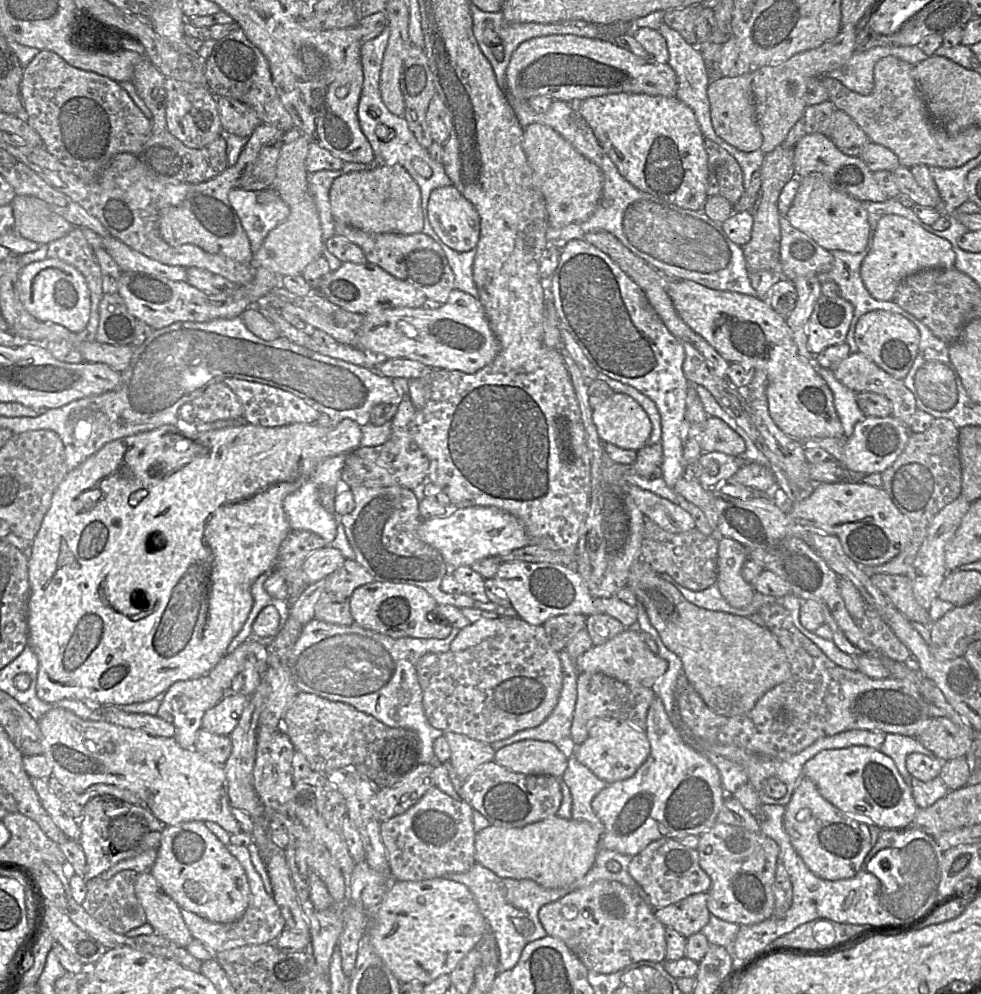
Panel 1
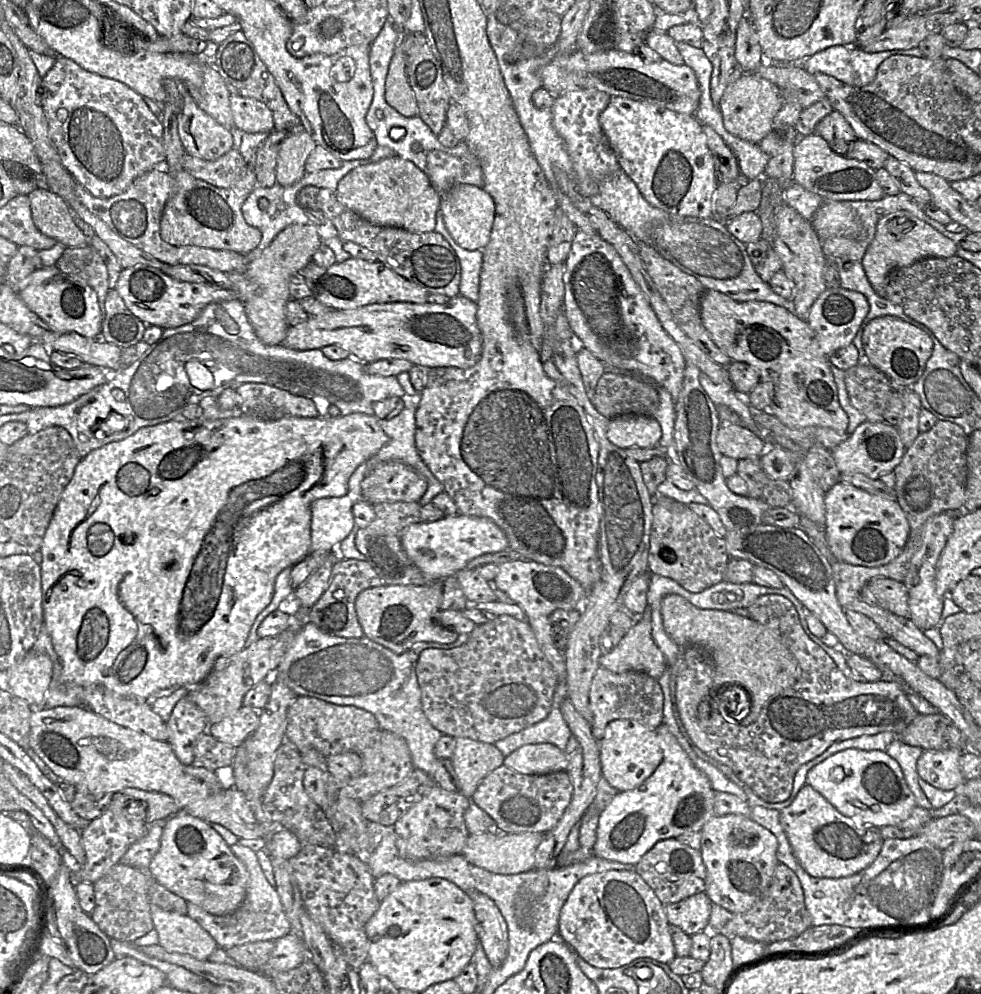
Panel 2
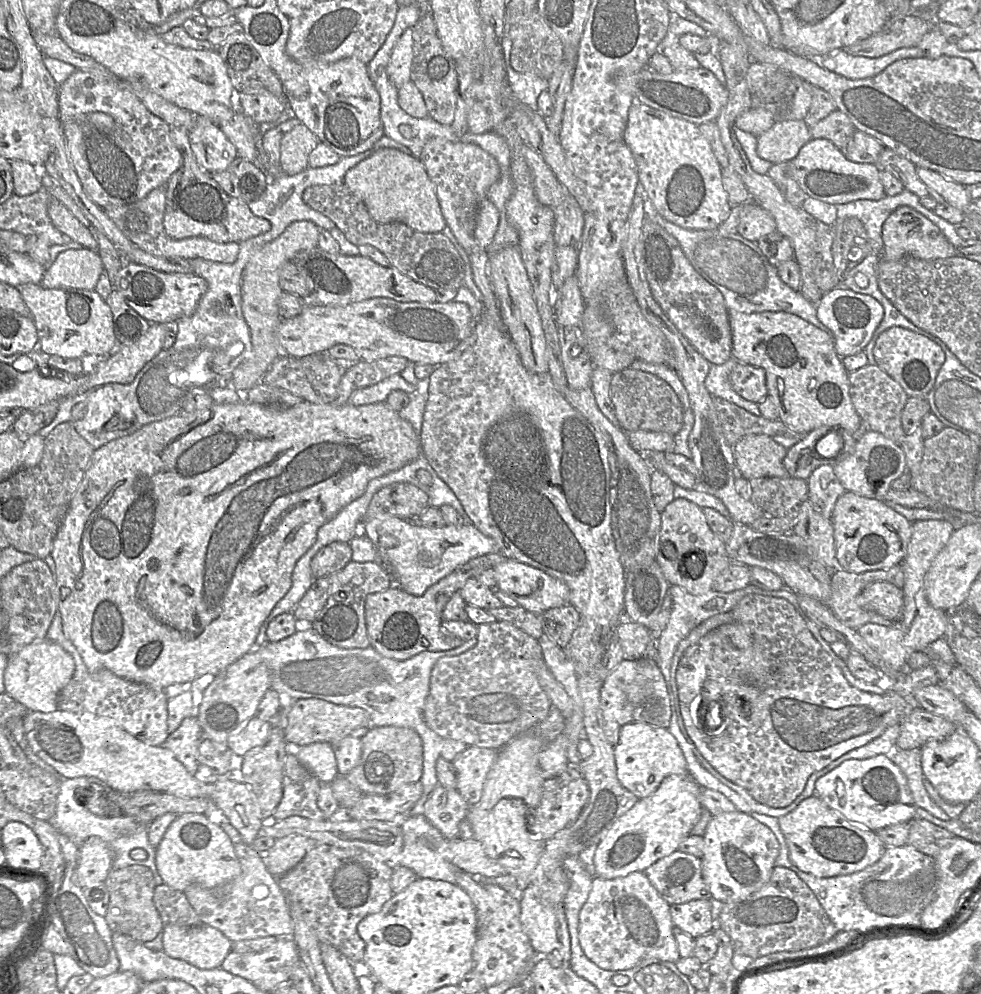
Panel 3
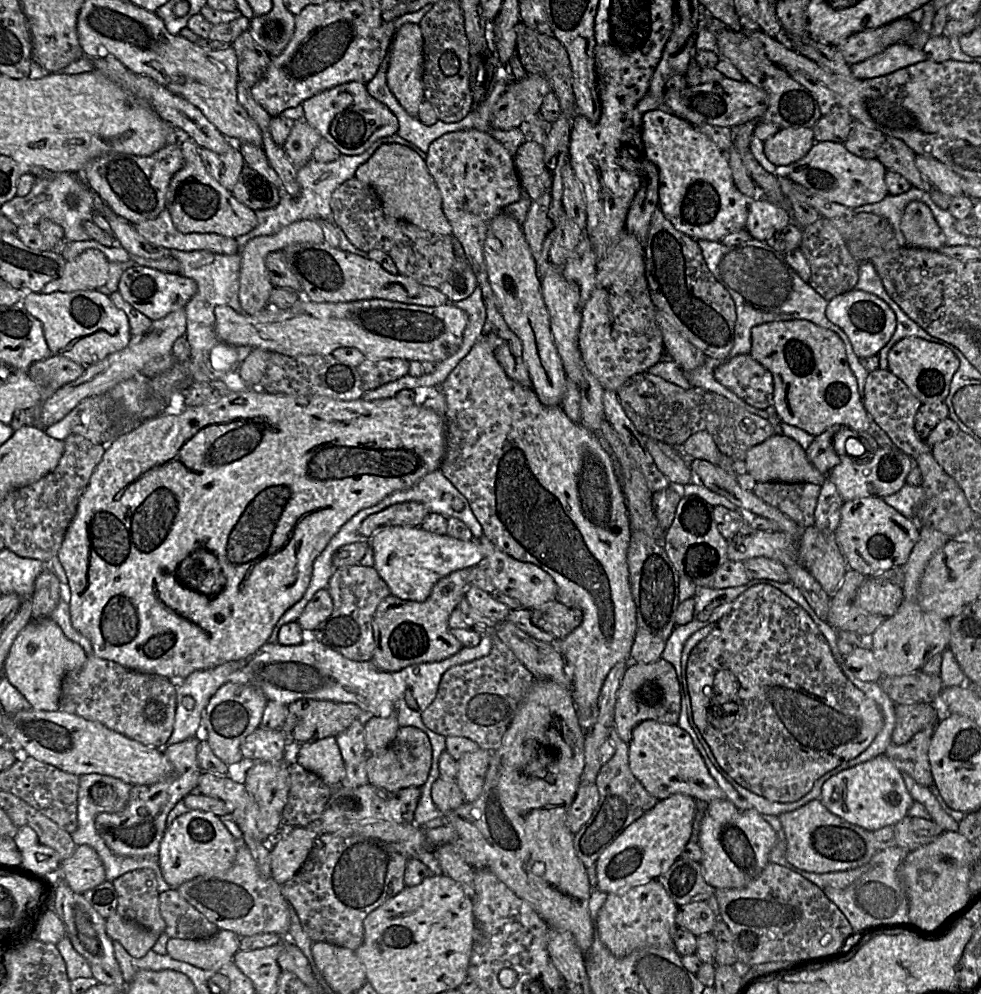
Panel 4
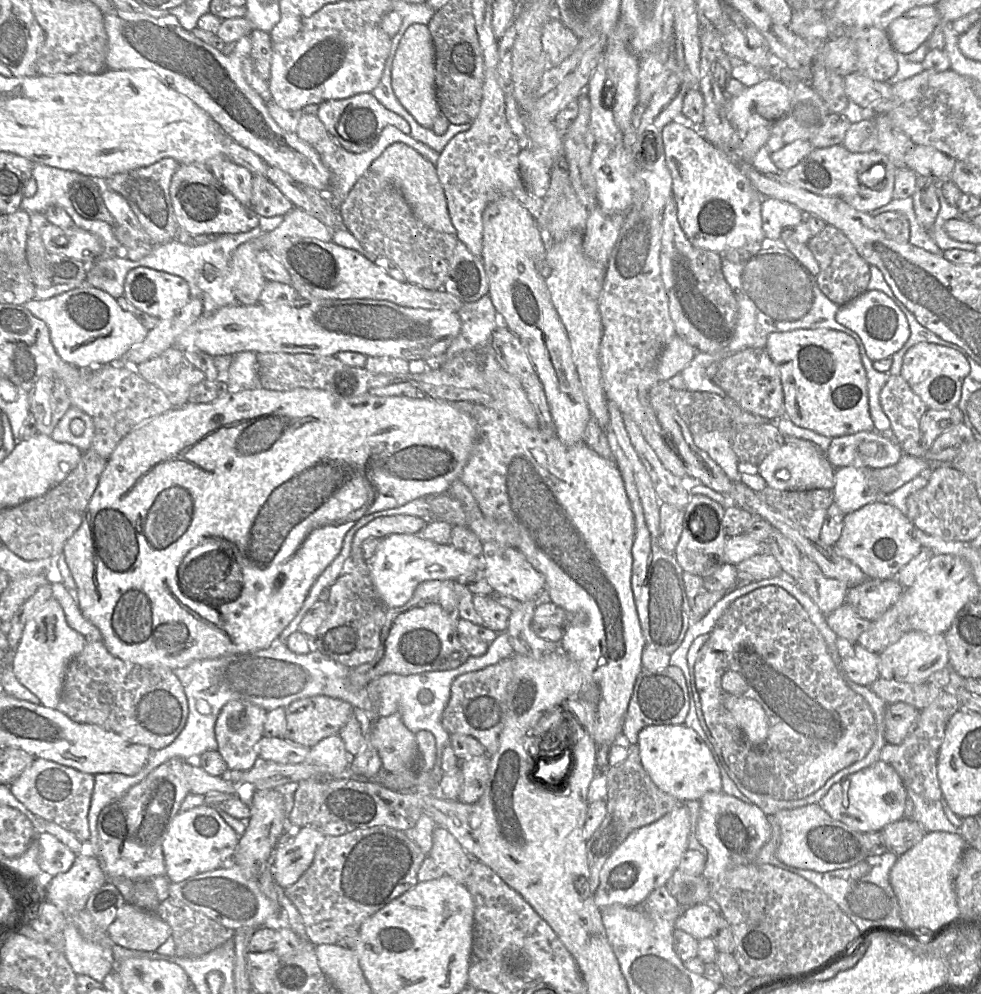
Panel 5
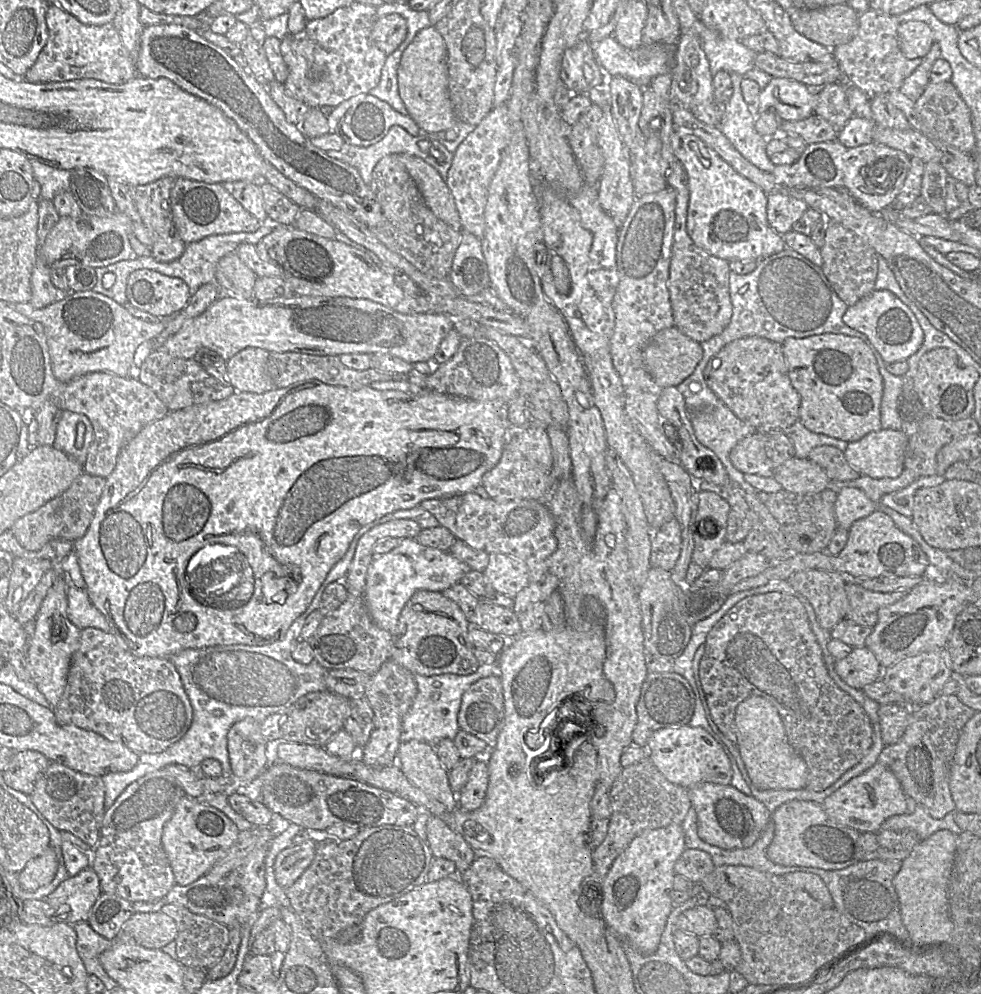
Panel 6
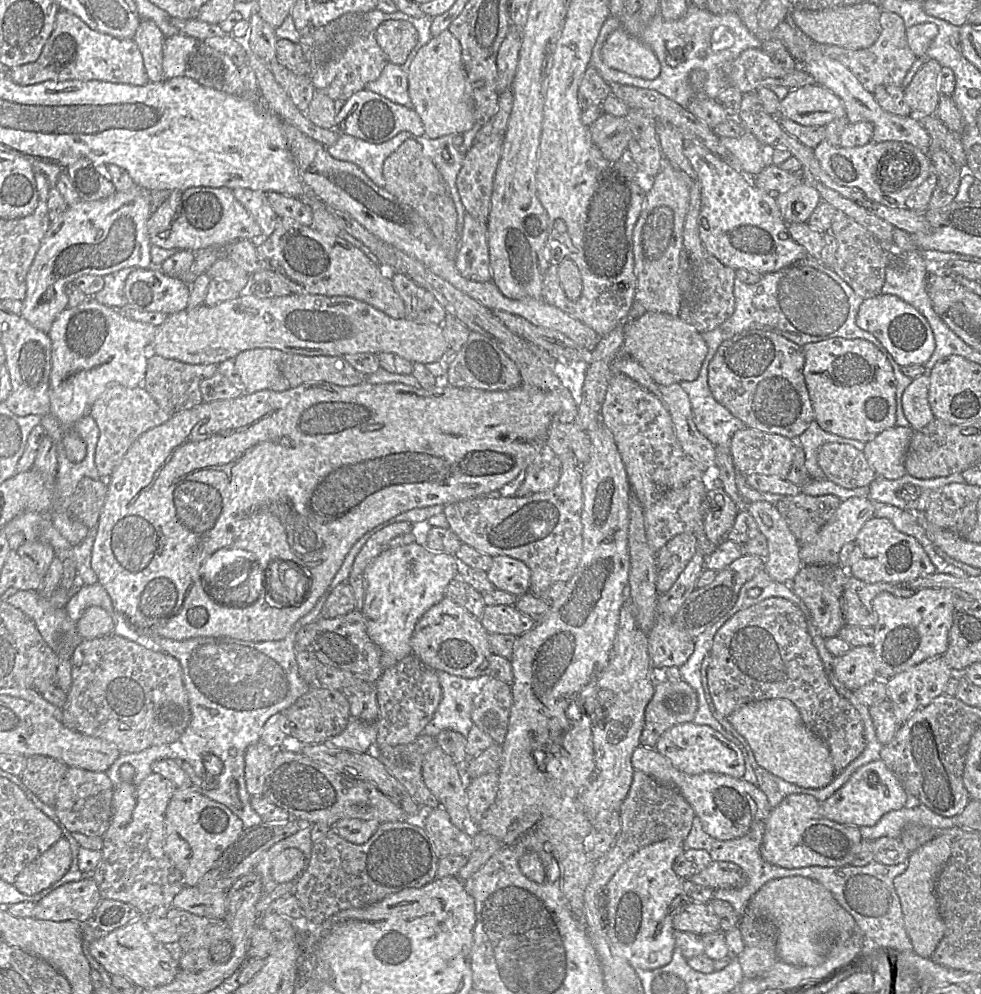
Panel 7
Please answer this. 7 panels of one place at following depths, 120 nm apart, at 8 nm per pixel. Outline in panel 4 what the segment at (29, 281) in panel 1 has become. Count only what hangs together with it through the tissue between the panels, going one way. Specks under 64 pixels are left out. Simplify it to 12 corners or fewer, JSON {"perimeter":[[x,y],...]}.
{"perimeter":[[98,289],[24,292],[53,355],[93,365],[127,347],[125,312]]}

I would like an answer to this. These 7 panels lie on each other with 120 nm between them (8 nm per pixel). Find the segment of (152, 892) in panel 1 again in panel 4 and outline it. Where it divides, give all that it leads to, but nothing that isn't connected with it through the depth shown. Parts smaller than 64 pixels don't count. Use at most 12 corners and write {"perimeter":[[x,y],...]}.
{"perimeter":[[219,930],[207,939],[169,938],[167,955],[203,970],[233,960],[240,938]]}

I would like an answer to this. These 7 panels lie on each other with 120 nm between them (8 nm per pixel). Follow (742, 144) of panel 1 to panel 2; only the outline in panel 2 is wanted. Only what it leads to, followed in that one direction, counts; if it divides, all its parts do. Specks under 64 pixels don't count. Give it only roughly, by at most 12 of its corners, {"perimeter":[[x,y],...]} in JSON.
{"perimeter":[[753,72],[729,84],[718,108],[725,129],[759,144],[783,97]]}

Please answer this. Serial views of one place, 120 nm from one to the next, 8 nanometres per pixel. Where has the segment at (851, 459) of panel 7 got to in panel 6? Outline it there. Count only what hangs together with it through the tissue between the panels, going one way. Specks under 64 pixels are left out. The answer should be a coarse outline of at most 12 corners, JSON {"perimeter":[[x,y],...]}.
{"perimeter":[[834,446],[813,448],[809,459],[831,481],[851,481],[860,475],[844,452]]}

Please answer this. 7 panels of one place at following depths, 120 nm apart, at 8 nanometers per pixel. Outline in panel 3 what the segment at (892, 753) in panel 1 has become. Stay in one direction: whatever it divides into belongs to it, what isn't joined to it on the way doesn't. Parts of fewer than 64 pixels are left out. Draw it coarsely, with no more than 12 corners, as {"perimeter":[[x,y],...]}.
{"perimeter":[[895,748],[890,758],[905,776],[916,807],[949,816],[924,787],[921,750]]}

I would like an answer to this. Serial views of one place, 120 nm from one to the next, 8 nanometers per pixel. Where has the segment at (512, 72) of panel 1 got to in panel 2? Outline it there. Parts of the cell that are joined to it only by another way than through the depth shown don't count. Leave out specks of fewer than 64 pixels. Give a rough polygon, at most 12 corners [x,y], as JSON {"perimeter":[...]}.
{"perimeter":[[619,50],[540,69],[554,97],[595,88],[694,115],[700,88],[687,65]]}

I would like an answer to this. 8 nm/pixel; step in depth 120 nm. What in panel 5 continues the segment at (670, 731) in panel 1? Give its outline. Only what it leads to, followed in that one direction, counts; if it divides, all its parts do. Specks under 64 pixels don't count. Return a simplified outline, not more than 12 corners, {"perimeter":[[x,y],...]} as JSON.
{"perimeter":[[685,803],[631,832],[602,867],[600,909],[640,906],[688,850]]}

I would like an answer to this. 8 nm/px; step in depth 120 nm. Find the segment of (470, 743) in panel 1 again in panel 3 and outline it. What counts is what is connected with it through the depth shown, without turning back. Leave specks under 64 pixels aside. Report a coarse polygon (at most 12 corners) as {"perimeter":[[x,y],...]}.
{"perimeter":[[468,746],[452,762],[456,789],[471,806],[497,750]]}

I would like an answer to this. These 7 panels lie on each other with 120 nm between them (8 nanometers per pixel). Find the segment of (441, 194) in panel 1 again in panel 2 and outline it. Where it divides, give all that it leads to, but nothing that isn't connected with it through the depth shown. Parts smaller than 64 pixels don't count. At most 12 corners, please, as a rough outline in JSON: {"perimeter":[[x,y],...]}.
{"perimeter":[[458,183],[441,195],[440,216],[466,250],[483,250],[495,203]]}

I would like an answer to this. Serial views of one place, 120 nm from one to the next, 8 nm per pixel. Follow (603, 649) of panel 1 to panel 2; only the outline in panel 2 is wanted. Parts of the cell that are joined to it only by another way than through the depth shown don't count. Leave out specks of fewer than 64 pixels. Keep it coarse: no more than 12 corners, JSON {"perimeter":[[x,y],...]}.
{"perimeter":[[651,609],[619,644],[600,667],[638,671],[658,679],[667,663],[652,639]]}

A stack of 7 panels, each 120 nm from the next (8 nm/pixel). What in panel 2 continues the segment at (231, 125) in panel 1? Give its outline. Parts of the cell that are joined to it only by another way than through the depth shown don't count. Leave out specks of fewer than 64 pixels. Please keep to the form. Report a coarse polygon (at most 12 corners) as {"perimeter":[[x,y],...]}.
{"perimeter":[[231,95],[234,129],[274,130],[272,111],[263,102]]}

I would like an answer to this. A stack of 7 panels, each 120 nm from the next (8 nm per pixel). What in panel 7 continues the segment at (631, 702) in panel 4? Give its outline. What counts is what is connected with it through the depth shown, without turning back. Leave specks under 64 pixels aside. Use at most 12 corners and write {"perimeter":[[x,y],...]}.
{"perimeter":[[658,676],[645,708],[640,746],[693,722],[697,694]]}

